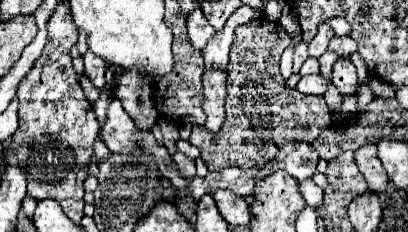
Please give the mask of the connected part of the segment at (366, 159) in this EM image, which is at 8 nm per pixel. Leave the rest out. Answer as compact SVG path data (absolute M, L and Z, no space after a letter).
M368 144L356 152L356 166L364 174L368 190L374 194L382 194L388 186L388 174L382 162L376 156L376 146Z

